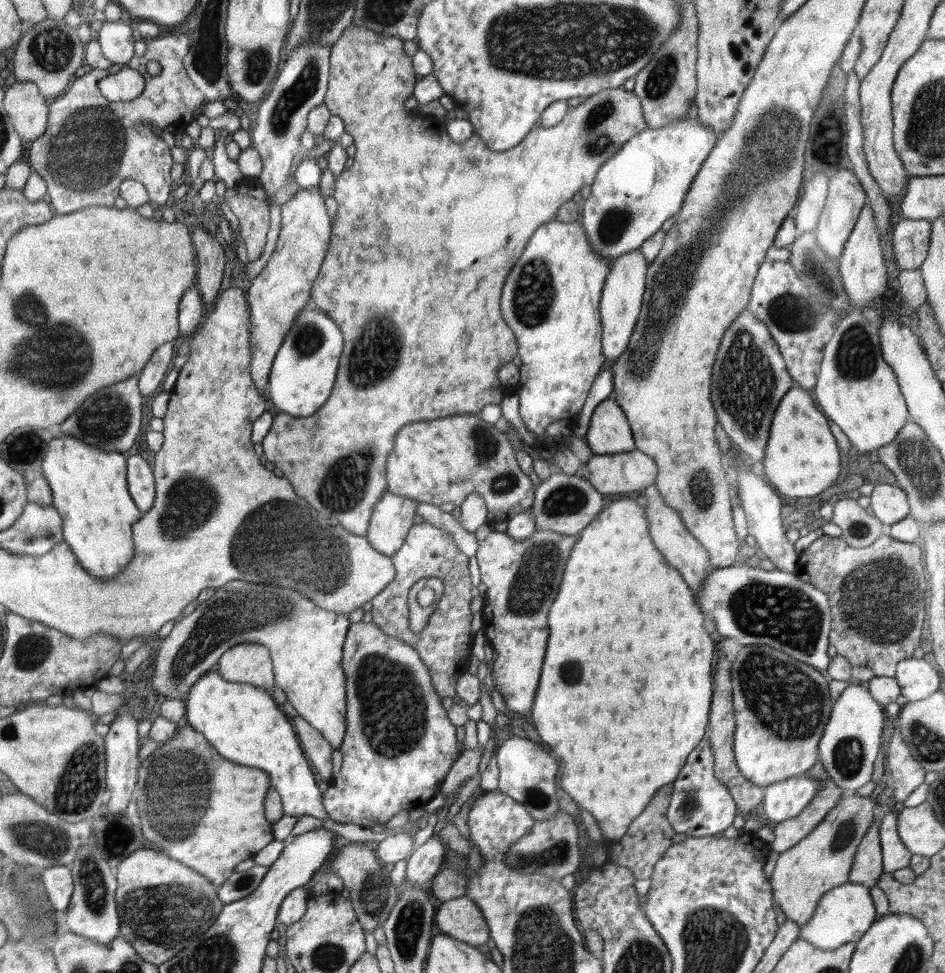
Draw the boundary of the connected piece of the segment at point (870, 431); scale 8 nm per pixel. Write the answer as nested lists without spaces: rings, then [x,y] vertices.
[[[852,308],[848,316],[844,316],[837,324],[836,331],[824,346],[824,356],[814,390],[817,406],[834,421],[842,432],[848,436],[851,446],[854,446],[860,456],[868,456],[870,451],[879,449],[892,442],[902,428],[911,421],[904,395],[901,393],[897,376],[892,367],[882,359],[882,348],[879,341],[879,329],[871,324]]]

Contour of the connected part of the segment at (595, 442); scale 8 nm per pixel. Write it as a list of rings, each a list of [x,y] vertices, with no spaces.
[[[612,397],[596,406],[586,432],[585,440],[594,455],[626,453],[635,449],[632,428]]]

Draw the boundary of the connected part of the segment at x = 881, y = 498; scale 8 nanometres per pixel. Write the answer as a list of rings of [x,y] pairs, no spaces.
[[[878,483],[869,497],[874,516],[885,526],[896,524],[909,515],[907,494],[897,485]]]

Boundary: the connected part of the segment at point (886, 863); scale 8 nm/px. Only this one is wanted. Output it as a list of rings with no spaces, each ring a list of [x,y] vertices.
[[[892,811],[884,815],[878,825],[884,873],[908,867],[913,854],[906,849],[898,836],[897,812]]]

